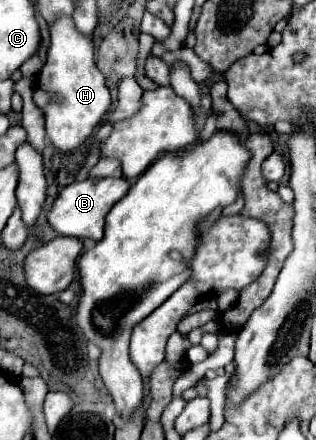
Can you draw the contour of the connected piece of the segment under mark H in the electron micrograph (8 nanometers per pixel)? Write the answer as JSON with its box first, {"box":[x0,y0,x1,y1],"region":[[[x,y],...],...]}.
{"box":[38,17,112,153],"region":[[[60,17],[50,27],[50,49],[46,65],[38,77],[40,89],[54,93],[58,101],[44,109],[46,115],[46,135],[50,143],[62,153],[74,153],[98,127],[102,117],[112,105],[112,95],[104,83],[104,75],[94,63],[92,37],[82,35],[70,17]]]}

